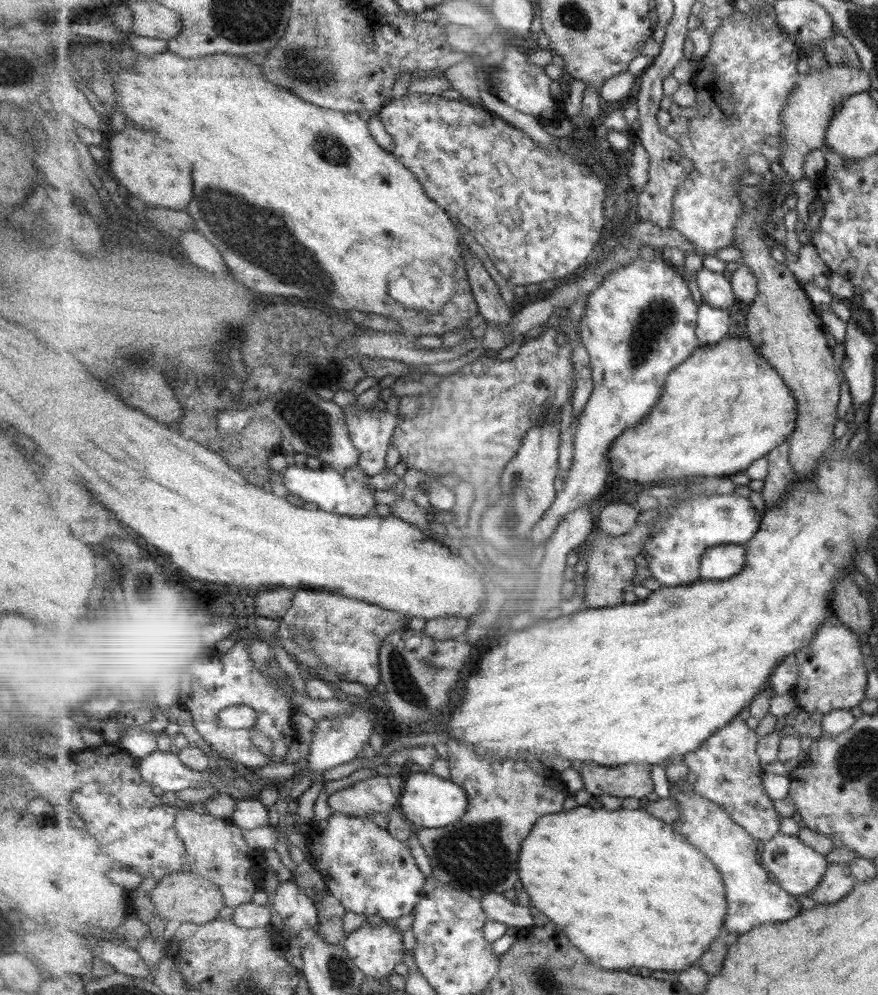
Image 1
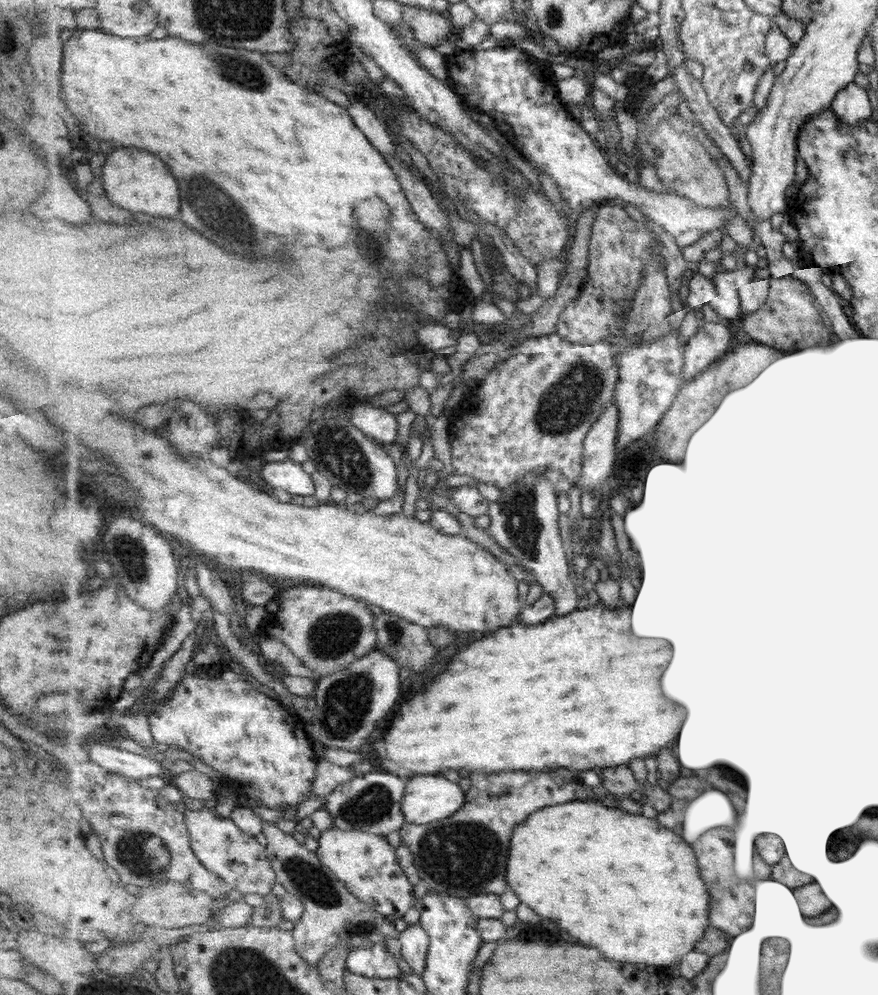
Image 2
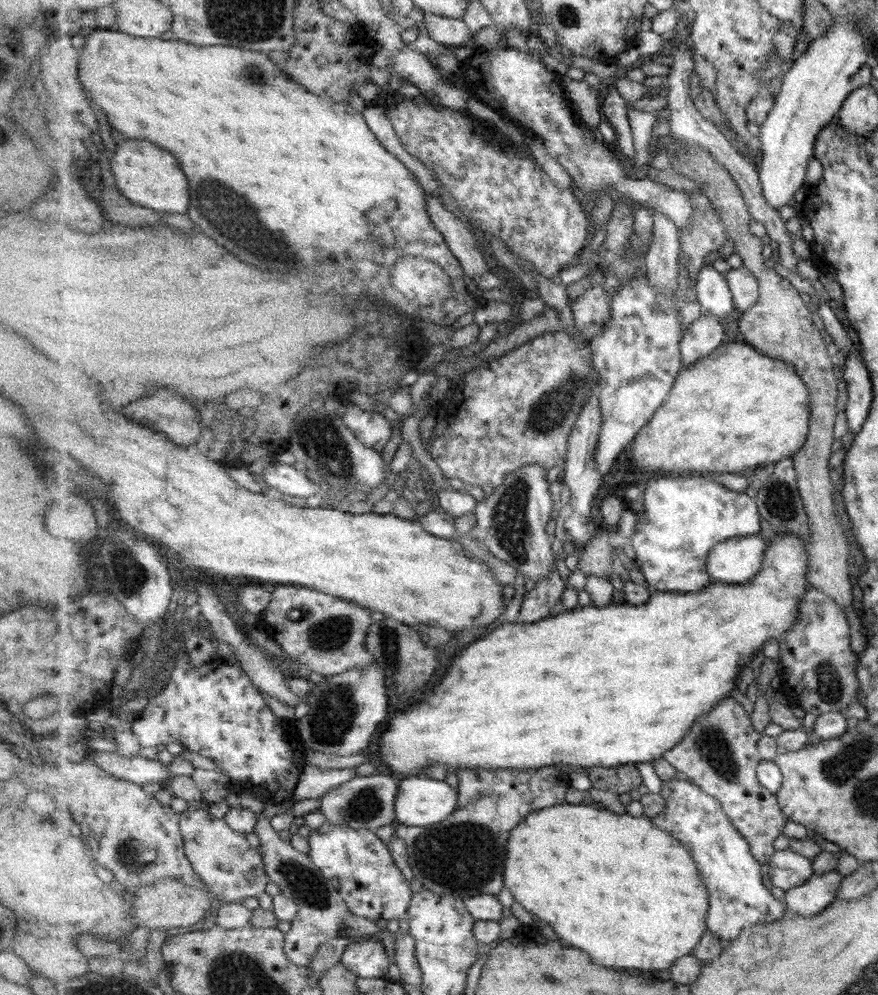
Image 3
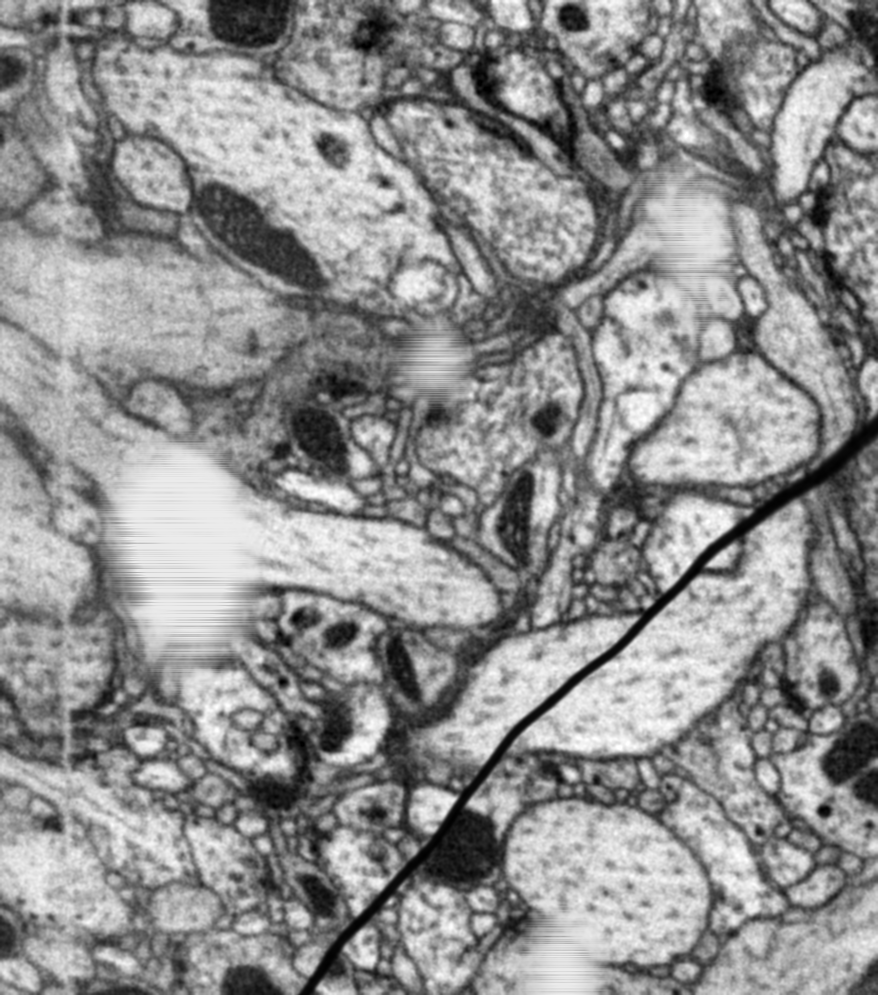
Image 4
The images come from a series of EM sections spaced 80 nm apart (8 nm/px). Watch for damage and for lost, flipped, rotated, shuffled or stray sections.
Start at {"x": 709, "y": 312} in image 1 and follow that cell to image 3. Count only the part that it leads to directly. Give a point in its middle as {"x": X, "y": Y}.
{"x": 703, "y": 338}

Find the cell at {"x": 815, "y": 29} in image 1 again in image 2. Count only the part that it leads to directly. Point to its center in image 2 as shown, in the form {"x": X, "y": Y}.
{"x": 765, "y": 0}

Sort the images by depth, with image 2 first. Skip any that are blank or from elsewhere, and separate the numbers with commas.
2, 3, 4, 1

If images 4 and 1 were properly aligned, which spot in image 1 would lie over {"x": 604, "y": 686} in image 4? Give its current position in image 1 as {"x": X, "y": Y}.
{"x": 613, "y": 695}

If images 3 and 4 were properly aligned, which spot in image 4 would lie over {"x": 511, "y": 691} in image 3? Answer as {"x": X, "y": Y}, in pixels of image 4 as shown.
{"x": 520, "y": 700}

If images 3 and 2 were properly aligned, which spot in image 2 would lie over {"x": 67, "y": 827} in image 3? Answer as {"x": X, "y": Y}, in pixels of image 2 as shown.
{"x": 77, "y": 825}

